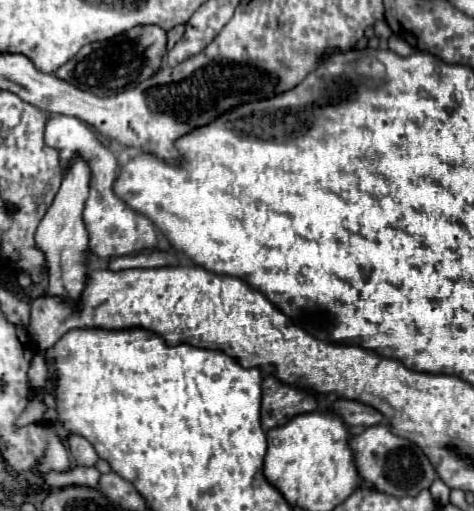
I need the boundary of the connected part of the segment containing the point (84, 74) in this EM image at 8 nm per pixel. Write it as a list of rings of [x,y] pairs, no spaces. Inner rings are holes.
[[[136,25],[108,41],[96,41],[84,45],[76,57],[62,65],[56,75],[84,91],[90,91],[100,97],[116,95],[124,89],[136,87],[142,81],[150,79],[162,69],[162,57],[166,53],[166,29],[160,25]]]

